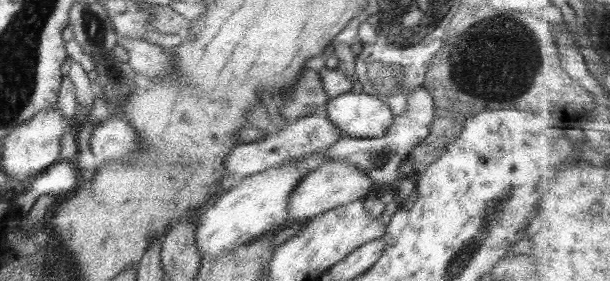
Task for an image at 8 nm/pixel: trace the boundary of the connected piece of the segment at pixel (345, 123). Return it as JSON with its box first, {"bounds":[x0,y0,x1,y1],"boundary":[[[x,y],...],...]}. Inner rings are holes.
{"bounds":[323,92,393,139],"boundary":[[[346,92],[329,98],[324,106],[323,114],[340,131],[342,137],[372,139],[381,137],[389,124],[393,122],[393,114],[385,101],[370,93],[359,94]]]}

